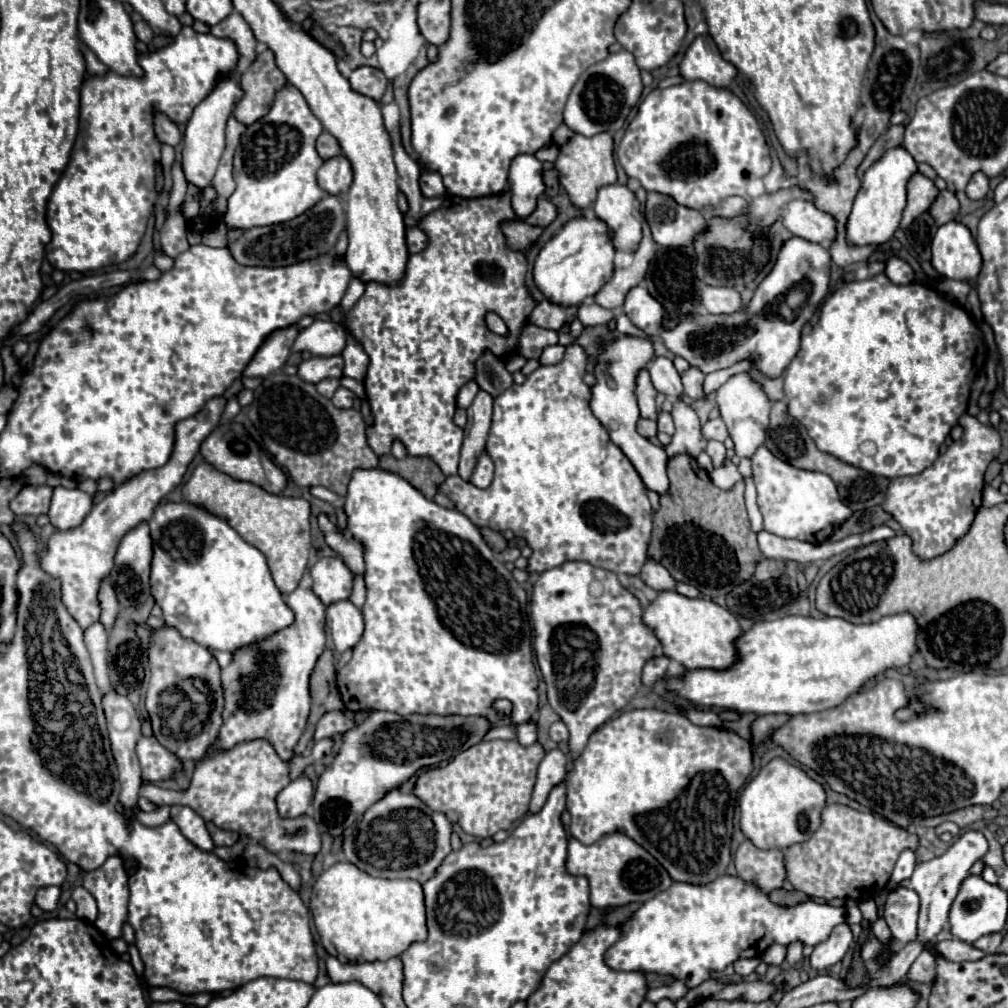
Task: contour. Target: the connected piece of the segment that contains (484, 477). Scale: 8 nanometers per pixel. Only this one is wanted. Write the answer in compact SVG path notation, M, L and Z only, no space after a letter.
M483 452L481 454L481 460L477 460L477 468L475 468L475 472L473 472L473 480L471 480L471 484L475 484L477 488L489 488L491 486L491 482L493 482L493 462L491 462L491 458Z

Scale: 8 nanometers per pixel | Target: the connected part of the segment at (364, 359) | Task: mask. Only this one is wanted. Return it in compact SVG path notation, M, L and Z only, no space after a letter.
M345 330L345 332L347 332L347 346L345 346L343 354L341 354L343 360L345 360L343 374L363 382L365 374L367 374L367 368L369 368L369 356L365 354L361 342L349 330Z

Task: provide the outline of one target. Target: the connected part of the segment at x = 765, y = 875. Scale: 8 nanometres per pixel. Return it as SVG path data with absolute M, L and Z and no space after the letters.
M745 840L735 854L737 876L763 892L781 888L787 880L783 850L761 850L751 840Z

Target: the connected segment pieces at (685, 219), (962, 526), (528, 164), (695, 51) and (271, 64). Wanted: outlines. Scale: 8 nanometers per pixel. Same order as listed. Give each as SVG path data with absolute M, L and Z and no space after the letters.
M651 192L647 196L645 218L659 246L679 248L693 244L707 230L707 220L699 210L677 204L671 196Z
M963 414L959 424L965 430L961 440L953 442L947 452L923 472L893 478L883 502L883 508L891 512L905 534L913 538L913 552L927 560L947 552L969 530L969 524L981 506L983 474L1001 450L999 432L993 426L985 426L969 414Z
M517 154L511 162L509 184L513 190L513 210L519 218L533 212L537 198L543 194L545 186L541 180L541 162L533 154Z
M701 34L693 40L679 70L685 80L703 80L717 88L727 88L737 76L737 68L723 60L709 34Z
M271 50L261 52L255 58L255 62L241 74L241 88L245 94L237 102L233 116L245 126L257 122L271 110L275 94L287 84L289 82L275 64L273 52Z

